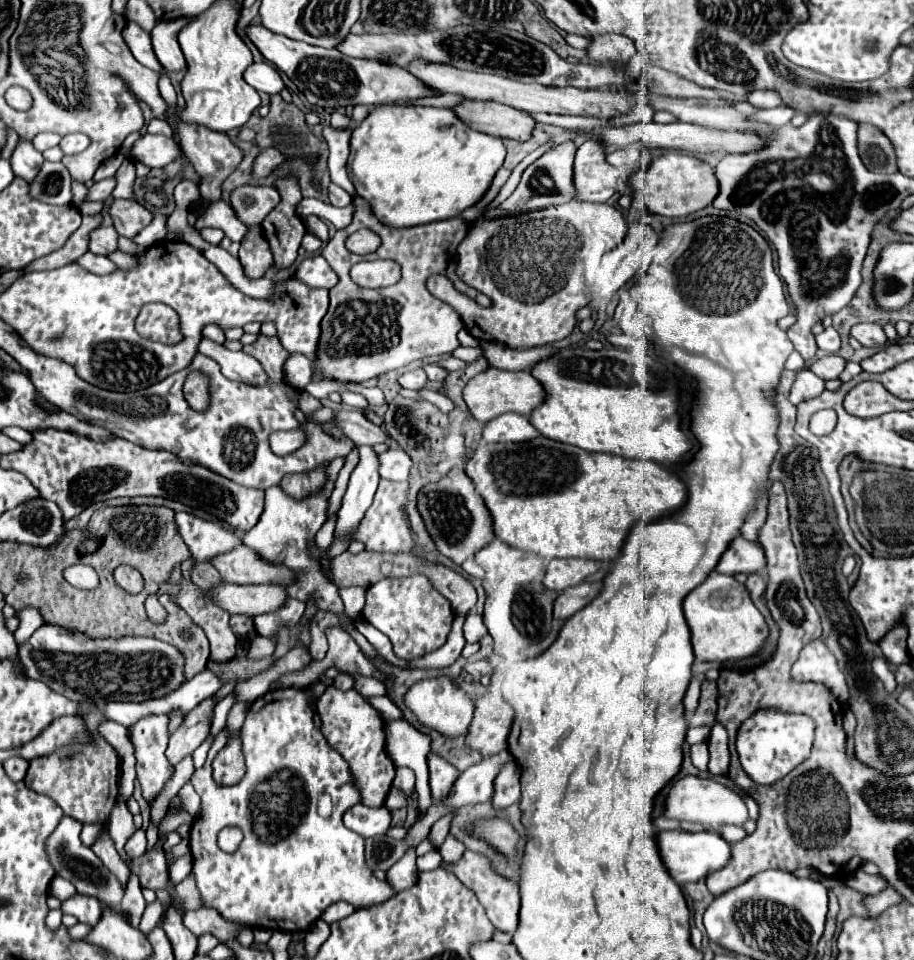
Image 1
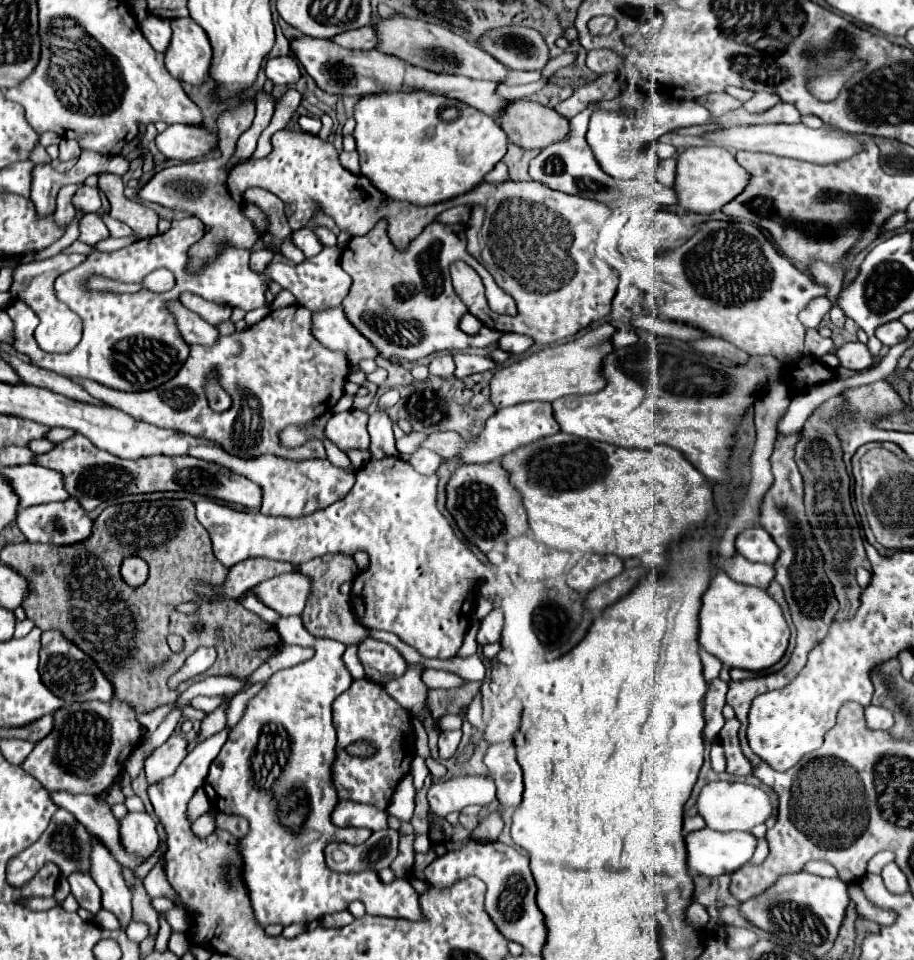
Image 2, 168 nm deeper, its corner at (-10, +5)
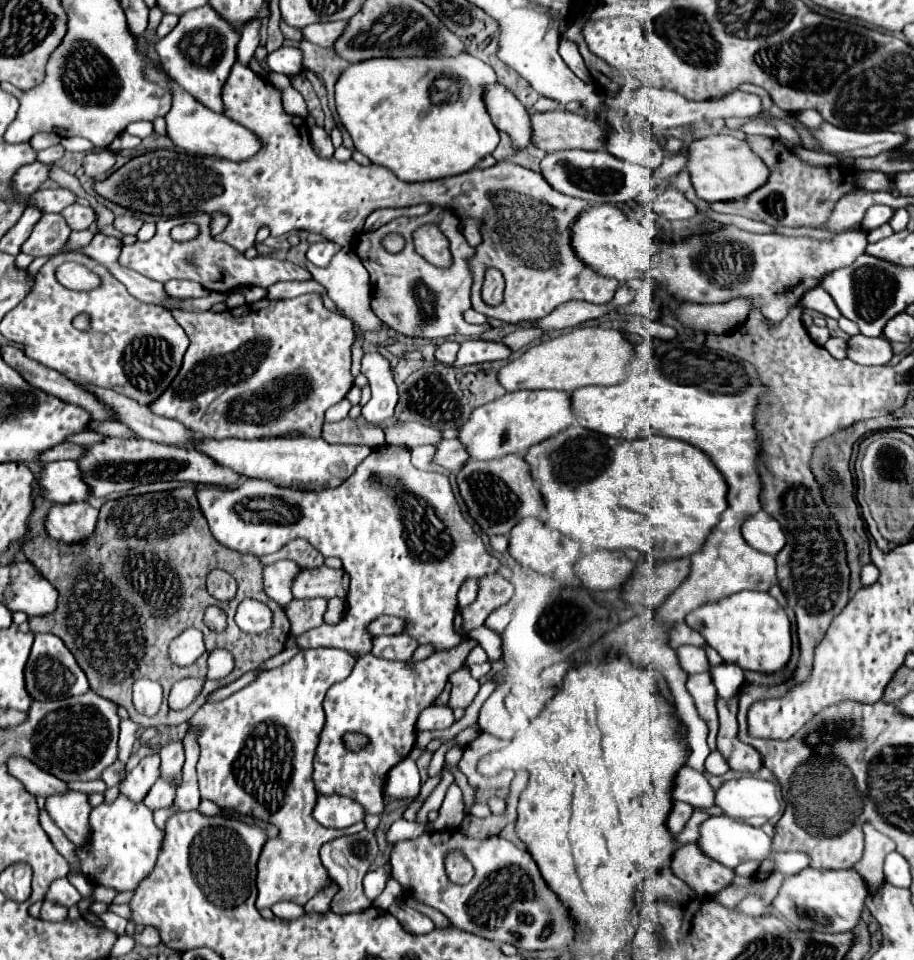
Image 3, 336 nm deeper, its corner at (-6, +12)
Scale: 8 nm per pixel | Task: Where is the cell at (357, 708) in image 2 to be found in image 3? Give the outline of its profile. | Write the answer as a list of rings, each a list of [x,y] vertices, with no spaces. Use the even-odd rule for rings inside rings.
[[[464,639],[458,647],[448,649],[448,651],[436,651],[432,653],[428,659],[416,663],[414,667],[408,667],[404,663],[398,661],[386,661],[374,655],[362,655],[350,677],[332,685],[330,691],[326,693],[324,699],[324,711],[326,711],[326,725],[320,733],[320,743],[316,749],[316,757],[314,757],[314,783],[316,783],[316,791],[322,795],[344,795],[350,797],[354,801],[358,801],[366,813],[382,813],[384,811],[384,785],[386,785],[386,777],[390,773],[390,769],[394,765],[398,765],[402,759],[406,759],[410,755],[410,751],[414,749],[416,743],[416,717],[418,713],[432,705],[434,699],[442,693],[448,675],[452,671],[456,671],[458,667],[464,665],[464,659],[468,657],[470,649],[476,645],[474,639]],[[346,731],[360,731],[364,735],[370,737],[370,745],[368,745],[368,753],[340,753],[340,737]]]

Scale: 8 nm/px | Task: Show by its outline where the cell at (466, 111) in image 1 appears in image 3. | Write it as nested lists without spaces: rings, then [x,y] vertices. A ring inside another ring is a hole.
[[[556,109],[544,113],[530,113],[530,121],[532,145],[546,153],[560,149],[596,151],[604,147],[604,129],[598,123],[584,117],[582,113]]]

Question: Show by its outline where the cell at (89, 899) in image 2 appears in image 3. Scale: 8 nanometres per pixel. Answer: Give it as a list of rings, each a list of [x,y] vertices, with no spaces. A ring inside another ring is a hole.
[[[40,811],[40,823],[42,823],[42,827],[44,827],[44,831],[48,833],[48,837],[50,837],[50,841],[52,841],[52,845],[56,847],[56,851],[68,861],[68,865],[70,865],[70,873],[74,873],[74,875],[82,875],[82,871],[80,871],[80,867],[76,867],[76,855],[72,855],[72,851],[76,851],[76,845],[56,827],[56,823],[50,819],[50,815],[46,813],[46,811]]]

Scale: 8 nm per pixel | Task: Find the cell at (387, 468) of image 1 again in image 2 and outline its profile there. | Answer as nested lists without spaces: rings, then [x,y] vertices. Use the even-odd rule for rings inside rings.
[[[422,448],[422,450],[414,452],[414,456],[410,458],[410,464],[420,474],[434,474],[444,464],[444,458],[438,456],[436,452],[432,452],[432,450]]]

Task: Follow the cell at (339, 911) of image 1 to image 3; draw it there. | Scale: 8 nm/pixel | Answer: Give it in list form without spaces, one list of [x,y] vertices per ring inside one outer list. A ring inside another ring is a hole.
[[[384,865],[384,867],[374,869],[374,871],[368,871],[368,873],[364,875],[364,895],[366,895],[370,901],[374,901],[374,899],[382,893],[382,889],[384,889],[384,885],[386,885],[388,873],[390,873],[390,865]]]

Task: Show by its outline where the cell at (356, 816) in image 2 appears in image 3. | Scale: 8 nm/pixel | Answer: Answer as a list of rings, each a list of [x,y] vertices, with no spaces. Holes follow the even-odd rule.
[[[318,795],[314,819],[324,827],[350,827],[364,821],[364,807],[342,795]]]

